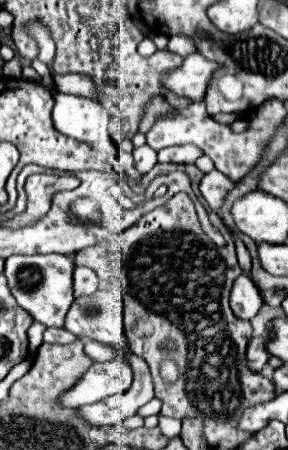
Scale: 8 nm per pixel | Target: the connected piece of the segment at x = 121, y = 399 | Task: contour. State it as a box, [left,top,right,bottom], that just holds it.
[77,354,153,426]

